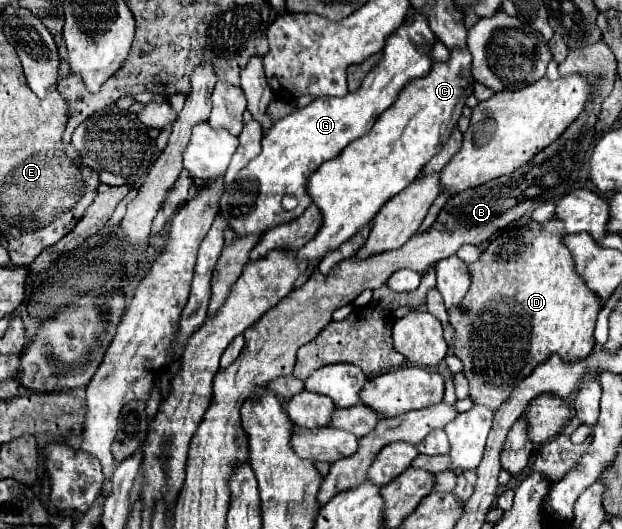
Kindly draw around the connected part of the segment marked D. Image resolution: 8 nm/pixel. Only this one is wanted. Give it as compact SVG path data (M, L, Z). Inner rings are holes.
M551 218L545 226L537 226L535 222L523 226L511 226L495 234L485 246L481 258L469 264L471 286L463 298L463 306L469 308L469 316L461 316L455 306L451 306L449 322L457 332L455 354L463 360L463 374L469 380L469 396L475 404L487 404L497 410L511 394L517 382L521 382L535 364L541 364L557 352L561 358L585 358L595 348L595 322L603 308L603 300L599 294L587 288L583 278L575 272L575 262L569 248L563 244L565 230L559 218Z

